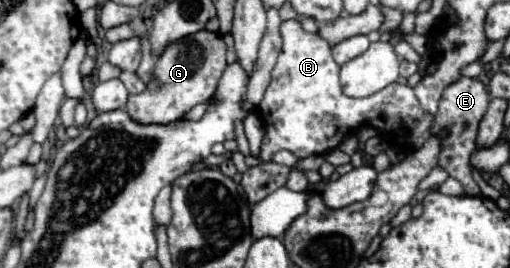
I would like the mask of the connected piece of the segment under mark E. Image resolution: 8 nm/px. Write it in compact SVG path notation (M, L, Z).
M460 77L458 81L454 81L452 85L448 85L442 93L440 99L440 107L438 107L438 115L432 127L432 133L448 127L450 135L442 141L442 153L438 159L438 165L454 179L457 179L464 189L466 195L470 197L478 197L480 195L480 187L470 175L470 153L474 151L474 141L476 141L476 131L478 131L478 121L484 117L486 107L490 103L490 93L486 91L486 87L478 81L478 79L470 79L470 77Z

